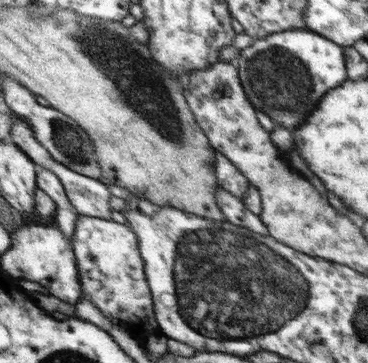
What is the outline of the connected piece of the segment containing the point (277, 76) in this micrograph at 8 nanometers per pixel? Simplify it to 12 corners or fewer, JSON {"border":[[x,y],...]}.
{"border":[[309,30],[241,50],[244,90],[295,128],[347,80],[346,47]]}

